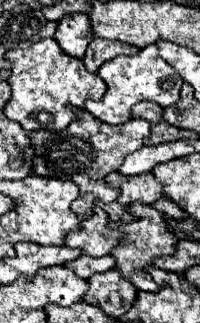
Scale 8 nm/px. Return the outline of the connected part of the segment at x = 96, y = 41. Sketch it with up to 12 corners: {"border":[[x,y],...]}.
{"border":[[93,38],[83,56],[89,72],[117,54],[137,54],[137,46]]}

